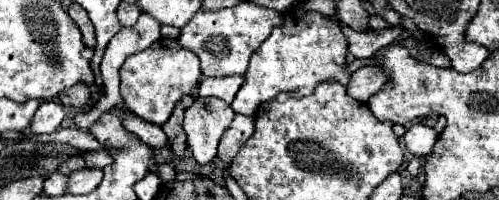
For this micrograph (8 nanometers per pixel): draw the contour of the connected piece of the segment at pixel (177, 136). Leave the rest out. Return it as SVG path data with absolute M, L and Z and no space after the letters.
M192 96L182 98L182 102L178 102L178 106L174 108L174 114L162 126L164 134L168 136L168 146L170 146L170 150L172 150L172 154L174 154L176 160L182 160L184 158L184 152L186 152L186 134L184 134L184 128L182 128L182 120L184 120L186 108L192 102L194 102Z

